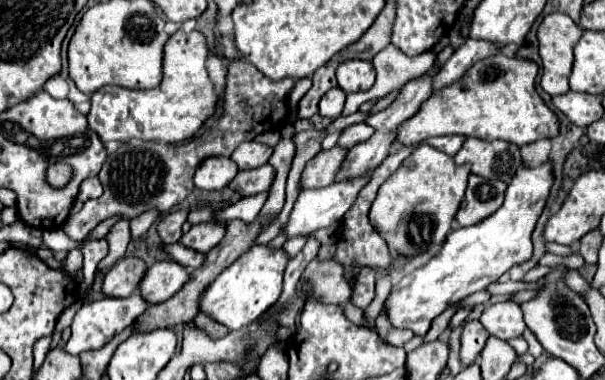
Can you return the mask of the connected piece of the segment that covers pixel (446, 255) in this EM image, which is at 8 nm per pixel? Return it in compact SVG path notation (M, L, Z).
M543 163L537 169L521 167L517 175L511 179L505 193L505 203L499 211L495 211L491 217L483 219L477 225L453 231L443 243L439 255L435 255L429 263L403 275L399 281L393 283L383 303L383 309L391 325L399 329L411 329L415 335L425 337L433 319L441 315L451 303L457 303L485 289L513 265L529 261L533 253L531 233L545 207L551 183L553 175L549 163Z

